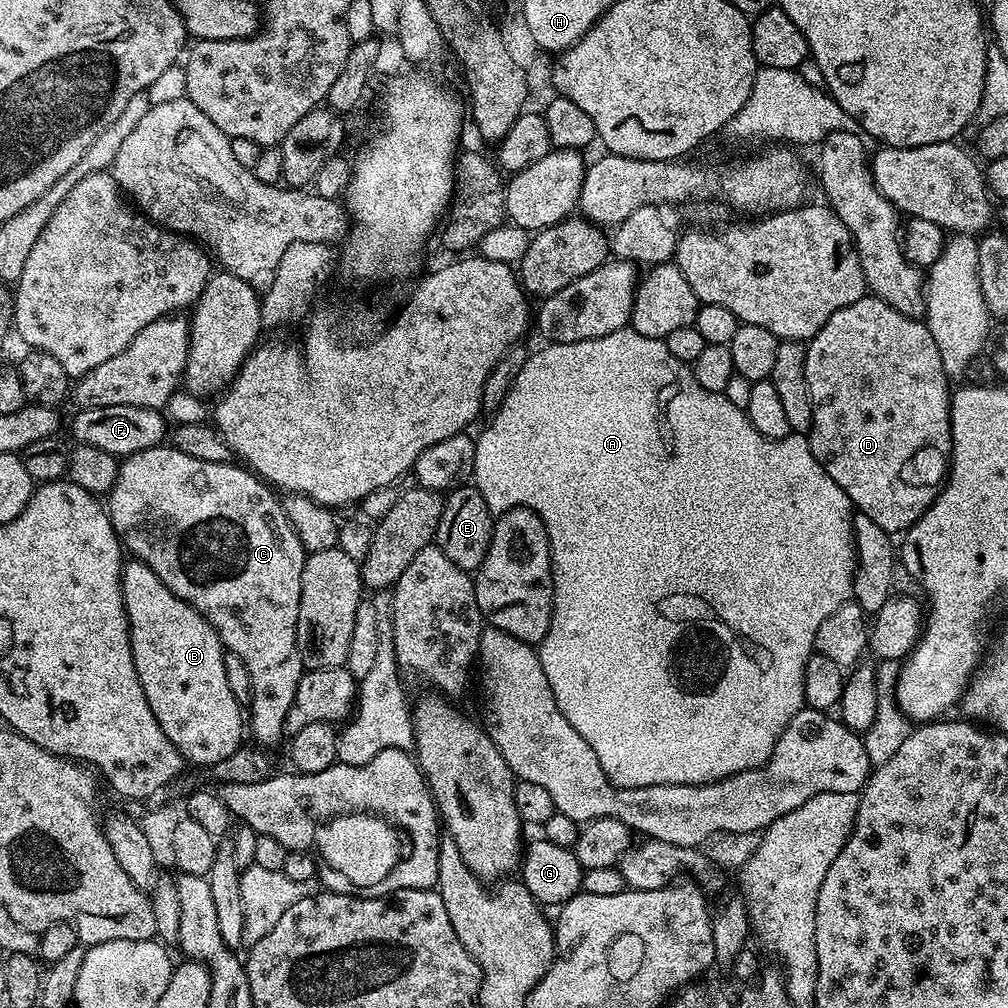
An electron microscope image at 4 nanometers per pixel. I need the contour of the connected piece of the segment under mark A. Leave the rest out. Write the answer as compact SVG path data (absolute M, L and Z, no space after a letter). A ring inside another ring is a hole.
M629 326L629 327L626 327L626 328L623 328L623 329L622 329L622 330L614 330L614 334L606 334L606 335L605 335L605 336L603 336L603 337L602 337L602 338L590 338L590 339L589 339L589 340L583 340L583 341L582 341L582 342L570 342L570 343L569 343L569 344L554 344L554 343L549 343L549 344L548 344L548 345L547 345L547 346L544 346L544 347L548 347L548 348L540 348L540 349L538 349L538 350L537 350L537 352L536 352L536 349L535 349L535 351L533 351L533 352L532 352L532 353L531 353L531 355L529 355L529 358L528 358L528 361L527 361L527 362L526 362L526 366L522 366L522 370L518 370L518 374L517 374L517 375L516 375L516 377L515 377L515 378L514 378L514 382L513 382L513 383L512 383L512 385L511 385L511 386L510 386L510 390L509 390L509 391L508 391L508 393L507 393L507 394L506 394L506 398L505 398L505 399L504 399L504 401L502 401L502 402L501 402L501 403L500 403L500 406L499 406L499 408L497 408L497 409L496 409L496 411L495 411L495 412L493 412L493 413L491 413L491 416L490 416L490 419L489 419L489 420L492 420L492 421L490 421L490 422L489 422L489 424L488 424L488 425L486 425L486 426L485 426L485 428L484 428L484 433L482 433L482 434L481 434L481 436L479 436L479 435L477 435L477 436L476 436L476 437L475 437L475 442L476 442L476 457L475 457L475 458L474 458L474 466L473 466L473 467L472 467L472 476L473 476L473 477L474 477L474 486L475 486L475 488L476 488L476 489L478 489L478 491L480 491L480 493L481 493L481 494L482 494L482 498L486 498L486 506L487 506L487 507L488 507L488 508L489 508L489 510L491 510L491 512L492 512L492 513L494 513L494 514L499 514L499 513L501 513L501 512L508 512L508 511L509 511L509 510L511 510L511 508L529 508L529 509L530 509L530 510L531 510L531 512L536 512L536 513L537 513L537 514L539 514L539 516L540 516L540 517L541 517L541 518L542 518L542 522L543 522L543 523L544 523L544 525L545 525L545 526L546 526L546 530L547 530L547 531L548 531L548 545L549 545L549 546L550 546L550 550L551 550L551 551L552 551L552 617L551 617L551 618L550 618L550 630L546 630L546 634L545 634L545 635L544 635L544 637L542 637L542 639L541 639L541 640L540 640L540 643L539 643L539 645L538 645L538 651L539 651L539 654L540 654L540 661L541 661L541 662L542 662L542 670L546 670L546 682L550 682L550 690L554 690L554 698L555 698L555 699L556 699L556 701L557 701L557 702L558 702L558 710L562 710L562 714L566 714L566 722L570 722L570 726L574 726L574 730L578 730L578 734L582 734L582 738L586 738L586 742L590 742L590 750L594 750L594 754L598 754L598 762L602 762L602 770L606 770L606 774L607 774L607 775L608 775L608 776L609 776L609 778L610 778L610 779L611 779L611 780L612 780L612 782L613 782L613 784L615 784L615 785L616 785L616 787L617 787L617 788L637 788L637 787L638 787L638 786L654 786L654 785L655 785L655 784L715 784L715 783L716 783L716 781L717 781L717 780L724 780L724 779L726 779L726 777L728 777L728 776L733 776L733 775L734 775L734 774L738 774L738 773L739 773L739 772L745 772L745 771L746 771L746 770L750 770L750 769L751 769L751 768L760 768L760 767L761 767L761 766L762 766L762 765L763 765L763 764L764 764L764 763L765 763L765 762L767 762L767 760L768 760L768 759L769 759L769 758L770 758L770 754L771 754L771 753L772 753L772 751L773 751L773 750L774 750L774 746L775 746L775 745L776 745L776 743L777 743L777 742L778 742L778 738L779 738L779 737L780 737L780 735L781 735L781 734L782 734L782 730L786 730L786 726L787 726L787 725L788 725L788 723L789 723L789 722L790 722L790 718L794 718L794 714L798 714L798 713L799 713L799 712L800 712L800 709L801 709L801 708L803 708L803 707L805 707L805 701L804 701L804 694L803 694L803 676L804 676L804 675L805 675L805 674L806 674L806 666L807 666L807 662L808 662L808 659L810 659L810 658L811 658L811 656L812 656L812 654L813 654L813 653L814 653L814 649L815 649L815 647L816 647L816 644L815 644L815 635L816 635L816 634L818 634L818 628L819 628L819 627L820 627L820 626L821 626L821 625L822 625L822 620L823 620L823 619L824 619L824 618L829 618L829 616L830 616L830 614L832 614L832 613L834 613L834 610L838 610L838 608L839 608L839 607L840 607L840 606L842 606L842 605L843 605L843 604L844 604L844 603L846 603L846 602L848 602L848 601L851 601L851 600L852 600L852 599L853 599L853 572L854 572L854 571L855 571L855 569L856 569L856 539L855 539L855 537L854 537L854 536L853 536L853 517L854 517L854 509L853 509L853 507L852 507L852 503L851 503L851 502L850 502L850 498L849 498L849 497L848 497L848 495L846 495L846 493L845 493L845 492L844 492L844 491L843 491L843 490L842 490L842 486L838 486L838 482L834 482L834 478L830 478L830 474L826 474L826 470L822 470L822 466L821 466L821 465L820 465L820 463L819 463L819 462L818 462L818 458L814 458L814 454L813 454L813 453L812 453L812 451L811 451L811 450L810 450L810 446L809 446L809 445L808 445L808 438L807 438L807 435L804 435L804 434L789 434L789 436L787 436L787 438L785 438L785 439L784 439L784 440L771 440L771 439L770 439L770 438L766 438L766 437L765 437L765 436L763 436L763 435L762 435L762 434L758 434L758 430L754 430L754 426L753 426L753 425L752 425L752 423L751 423L751 422L750 422L750 418L749 418L749 417L748 417L748 413L747 413L747 412L745 412L745 411L744 411L744 409L742 409L742 408L739 408L739 407L738 407L738 406L734 406L734 402L730 402L730 398L726 398L726 397L725 397L725 396L724 396L724 393L722 393L722 392L715 392L715 391L714 391L714 390L706 390L706 389L705 389L705 388L704 388L704 387L703 387L703 386L698 386L698 378L694 378L694 374L693 374L693 373L692 373L692 370L691 370L691 367L689 367L689 365L686 365L686 364L683 364L683 363L682 363L682 362L678 362L678 358L674 358L674 354L670 354L670 350L666 350L666 346L665 346L665 345L664 345L664 341L663 341L663 340L655 340L655 339L654 339L654 338L646 338L646 337L645 337L645 336L643 336L643 335L642 335L642 334L638 334L638 333L637 333L637 332L636 332L636 331L634 331L634 330L633 330L633 329L632 329L632 327L631 327L631 326Z

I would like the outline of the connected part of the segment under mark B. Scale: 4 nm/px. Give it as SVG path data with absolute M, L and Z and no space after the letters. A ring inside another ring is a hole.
M129 559L123 565L120 574L122 586L122 598L124 609L128 615L128 633L132 643L134 654L134 666L138 670L138 678L142 682L142 690L146 694L146 702L150 702L150 710L154 710L154 718L162 726L166 738L178 746L178 750L184 755L185 761L211 766L214 762L222 762L222 758L230 758L236 748L241 747L243 736L246 736L246 716L242 713L242 706L234 698L230 691L230 682L226 682L226 666L224 665L224 653L226 651L220 643L220 635L206 622L194 606L182 602L140 560Z

